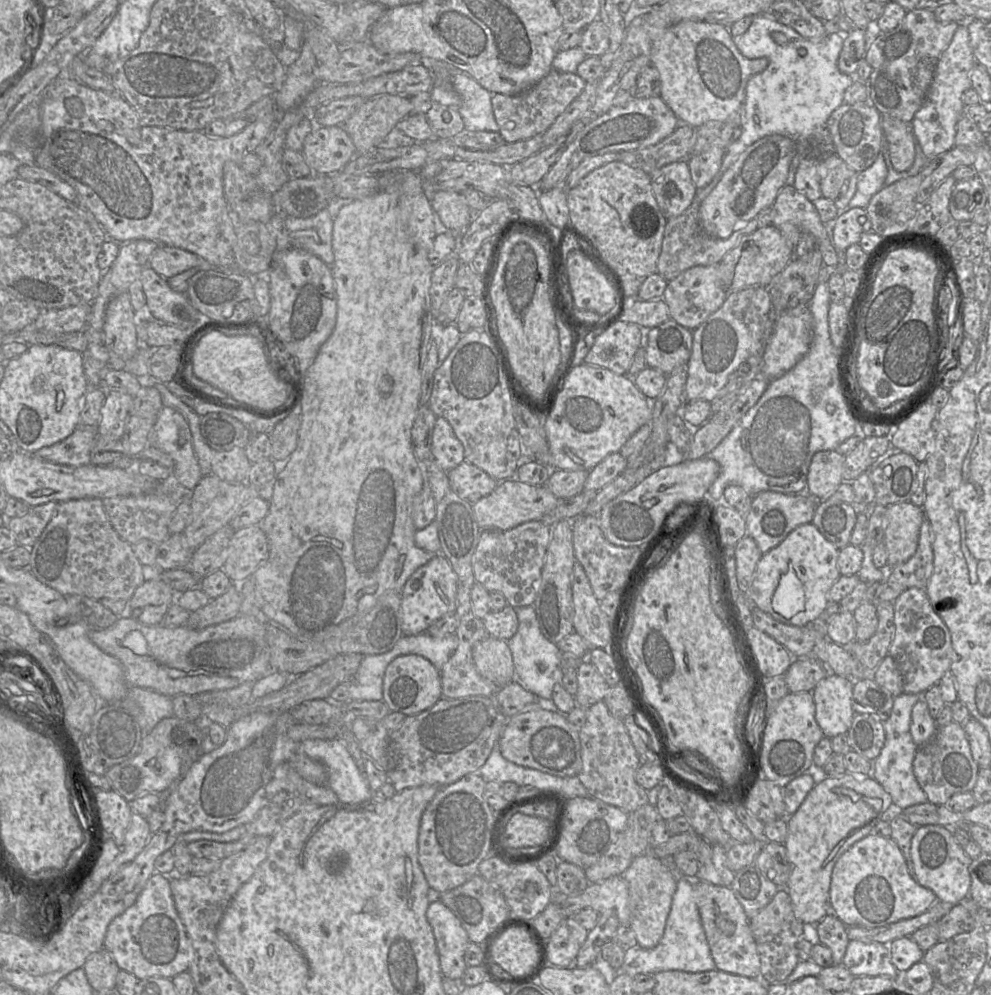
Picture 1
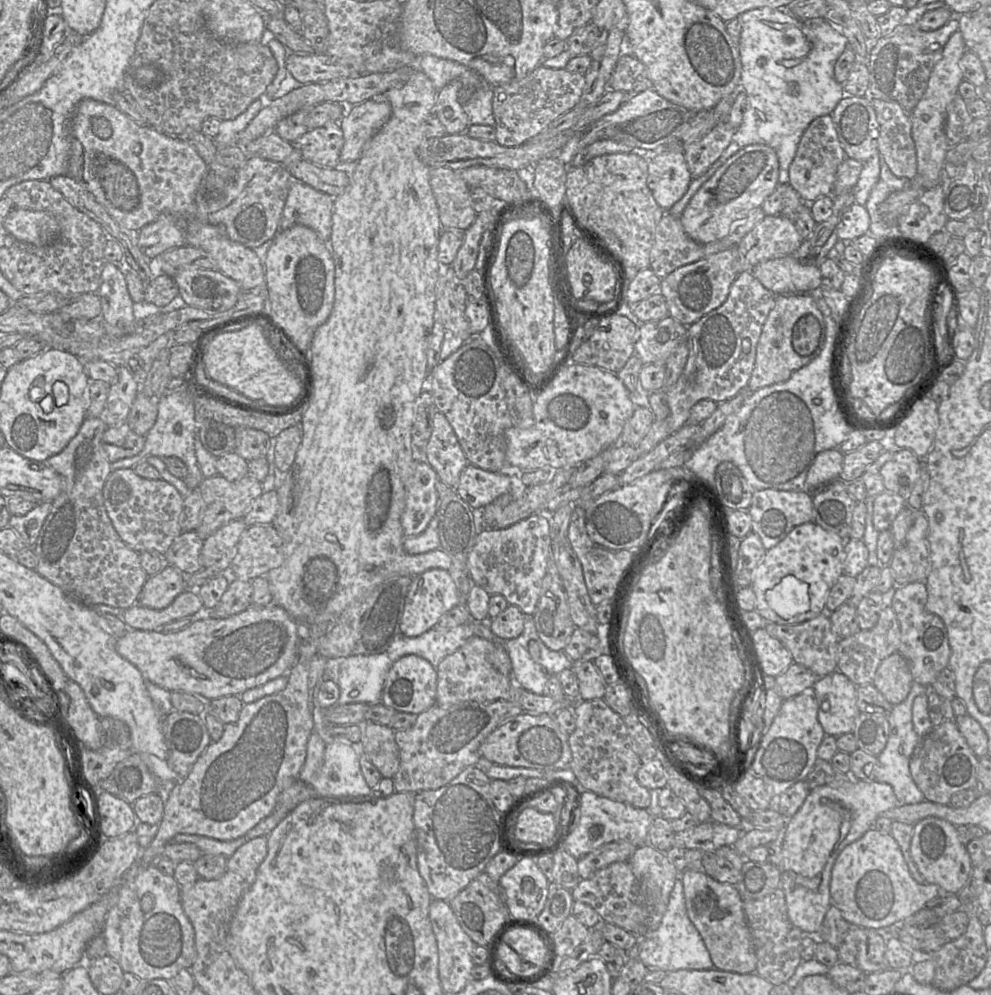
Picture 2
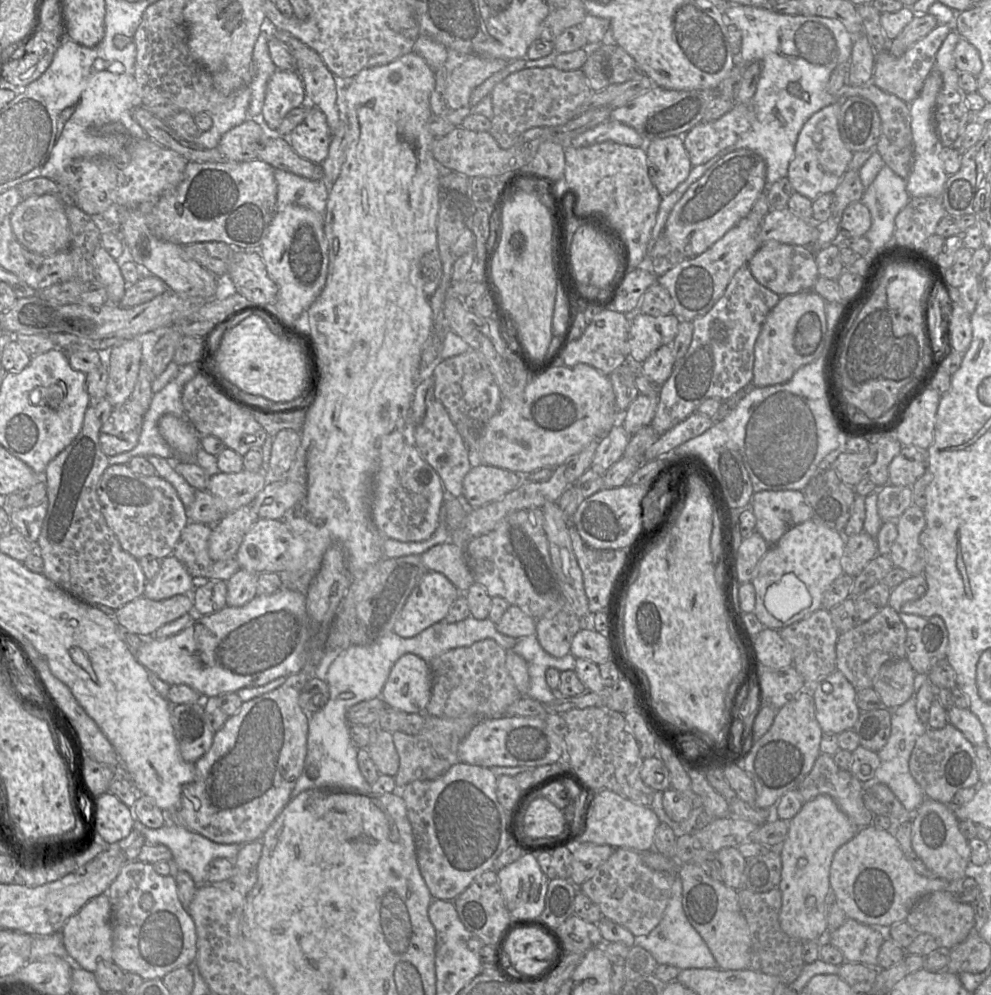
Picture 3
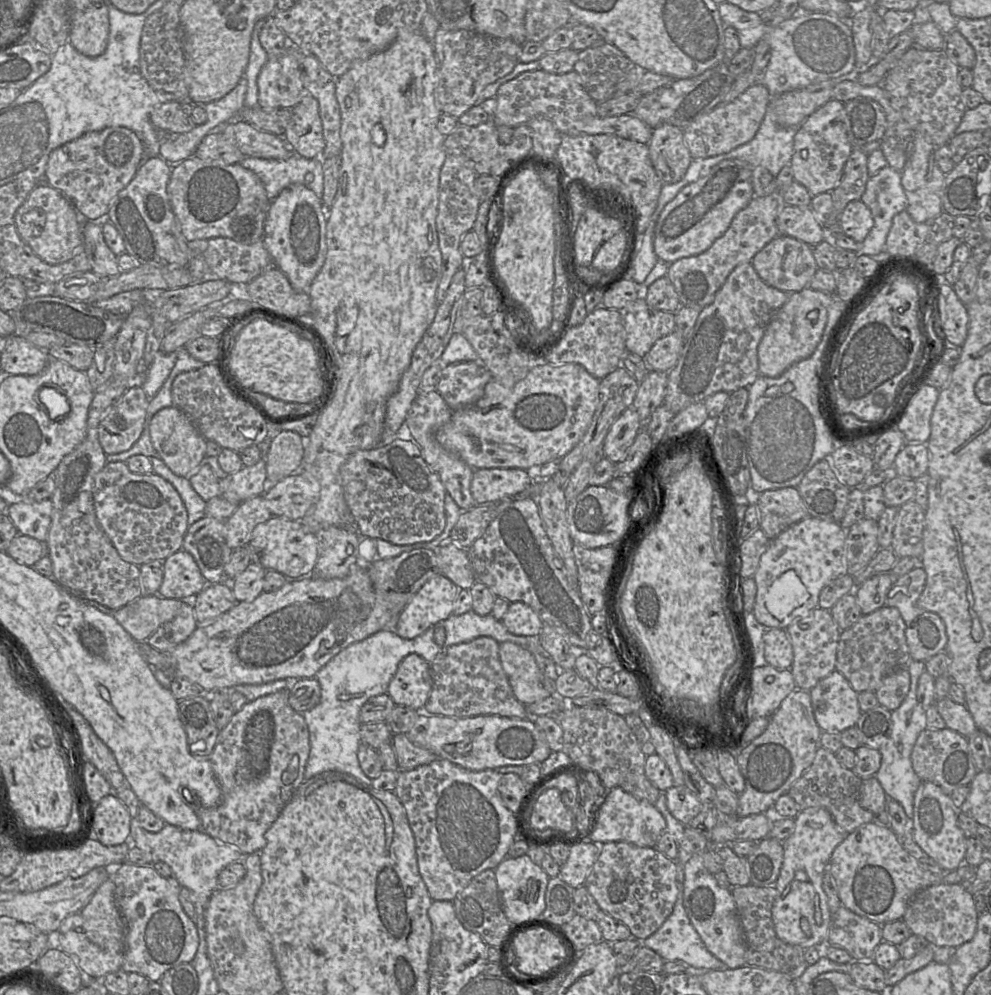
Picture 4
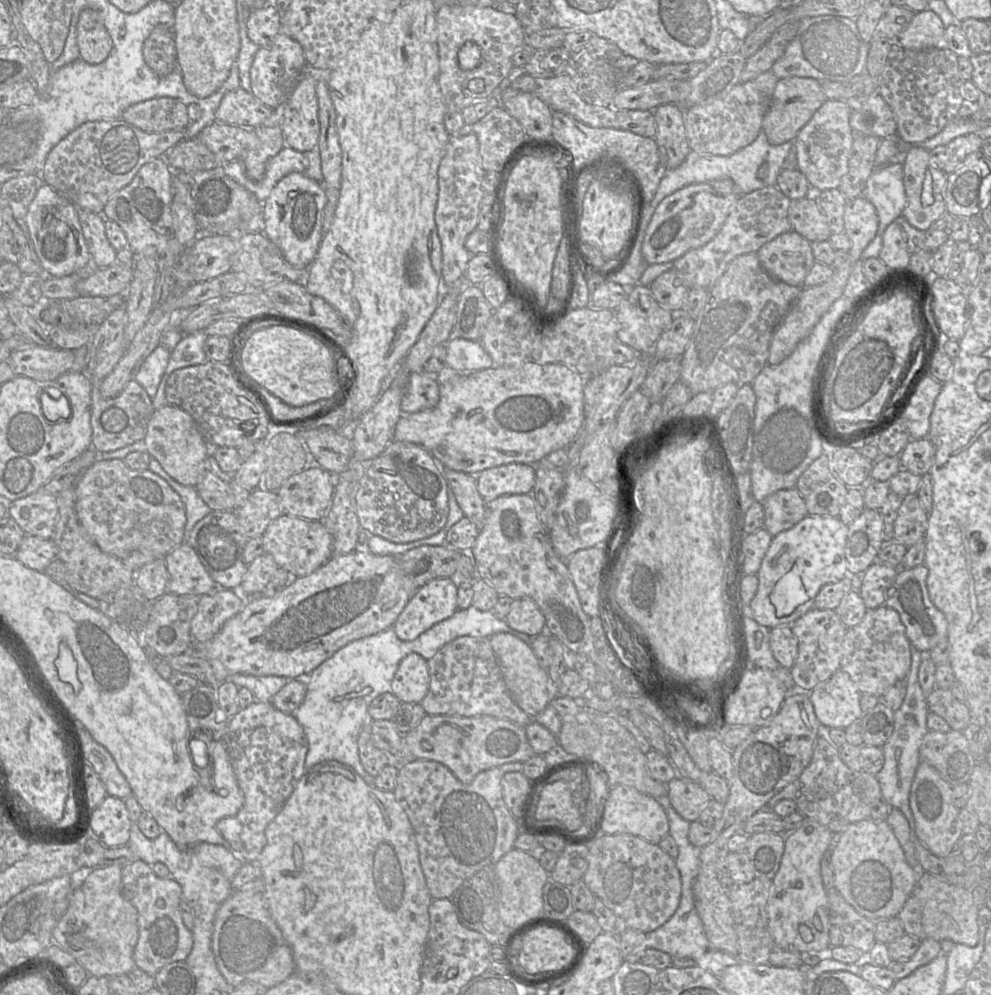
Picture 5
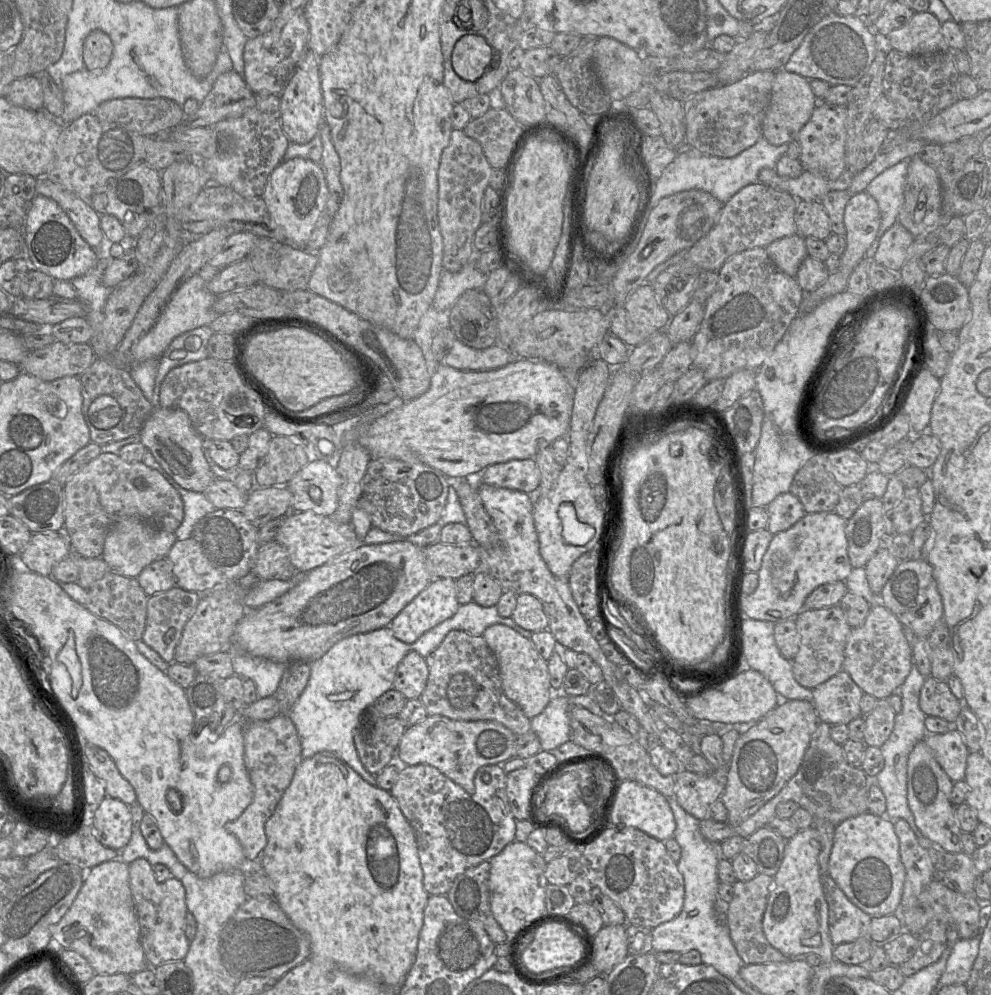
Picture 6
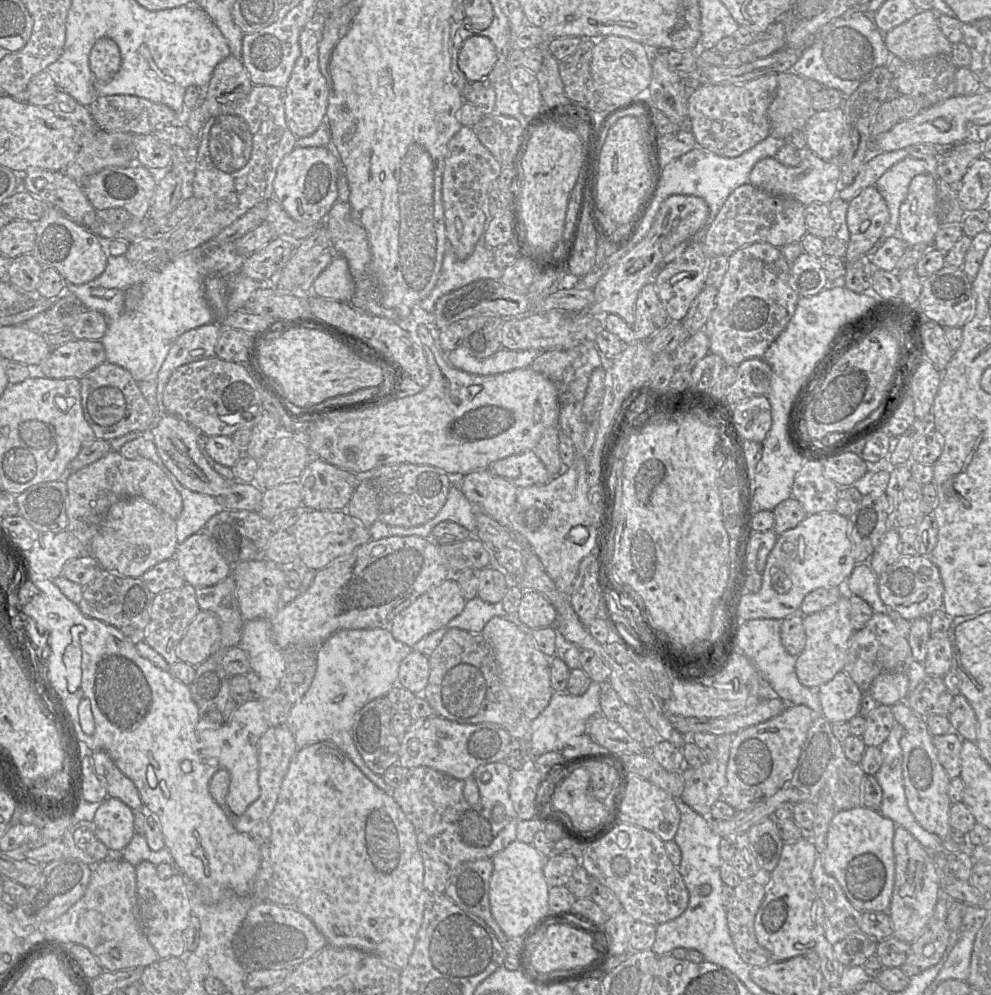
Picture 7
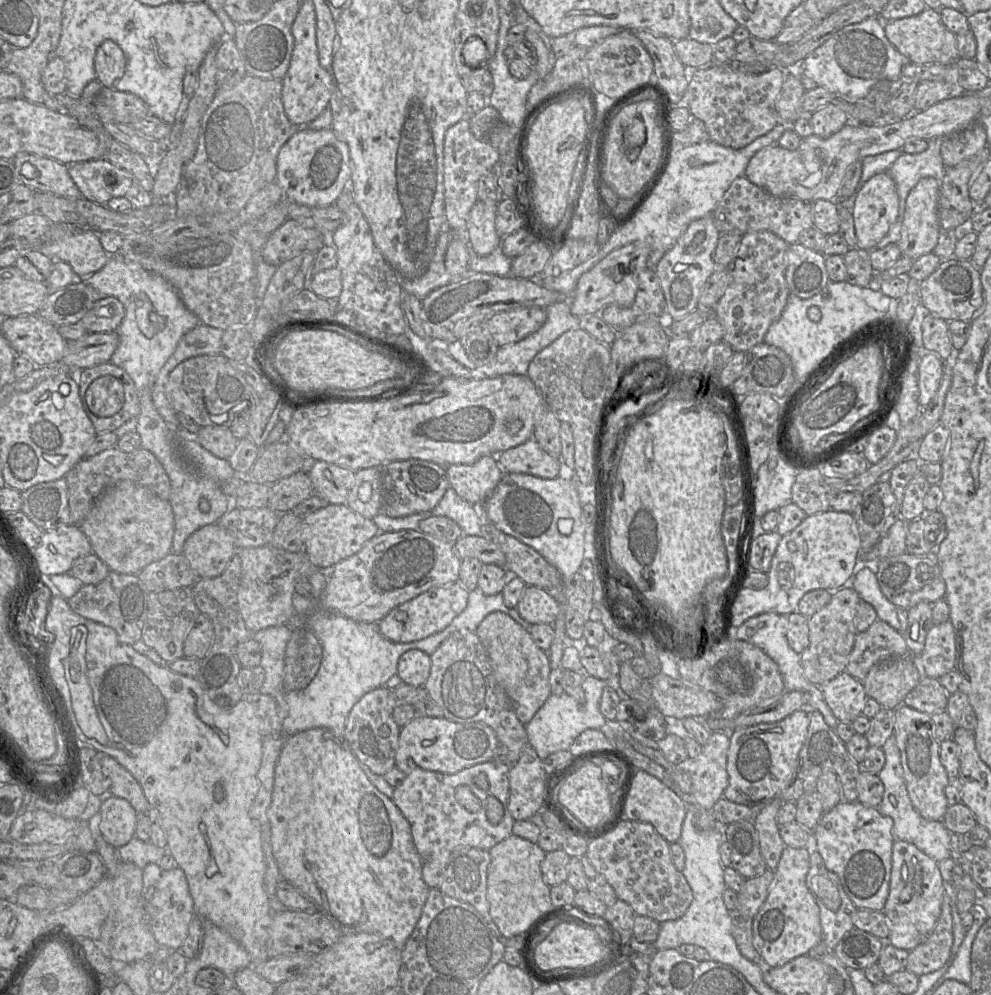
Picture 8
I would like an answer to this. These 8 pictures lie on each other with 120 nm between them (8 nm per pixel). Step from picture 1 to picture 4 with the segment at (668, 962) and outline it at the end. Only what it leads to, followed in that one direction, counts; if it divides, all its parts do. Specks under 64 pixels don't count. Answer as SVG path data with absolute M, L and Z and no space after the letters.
M678 863L677 872L678 896L672 913L665 920L662 926L650 937L641 941L641 945L654 950L665 961L683 961L688 965L690 972L700 977L701 974L709 970L723 970L728 967L717 957L712 955L706 948L699 933L692 925L683 904L684 894L684 868L682 863Z

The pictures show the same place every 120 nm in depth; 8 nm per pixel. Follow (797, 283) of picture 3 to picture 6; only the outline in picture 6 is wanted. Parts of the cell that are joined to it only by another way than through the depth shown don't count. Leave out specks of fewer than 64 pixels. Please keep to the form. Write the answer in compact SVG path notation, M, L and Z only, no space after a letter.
M799 233L775 240L765 249L774 264L791 277L796 277L801 263L808 256L805 238Z

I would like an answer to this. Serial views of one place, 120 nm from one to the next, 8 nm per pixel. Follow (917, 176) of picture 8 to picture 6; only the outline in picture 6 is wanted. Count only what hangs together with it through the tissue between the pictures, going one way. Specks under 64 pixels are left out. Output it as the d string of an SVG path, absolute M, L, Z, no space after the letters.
M908 160L897 163L880 173L866 187L865 191L877 201L881 212L881 225L875 240L866 252L866 258L874 258L882 236L898 221L905 199L908 165Z

